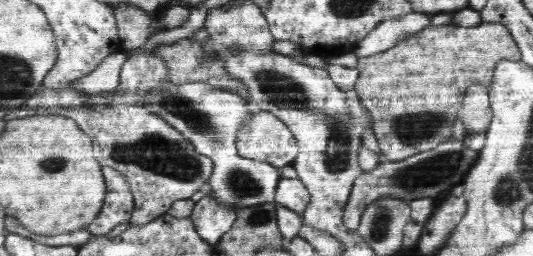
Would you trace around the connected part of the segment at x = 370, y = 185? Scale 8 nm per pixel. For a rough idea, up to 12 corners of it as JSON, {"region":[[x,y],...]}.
{"region":[[451,138],[355,179],[343,211],[357,231],[382,196],[434,200],[463,183],[478,155]]}

